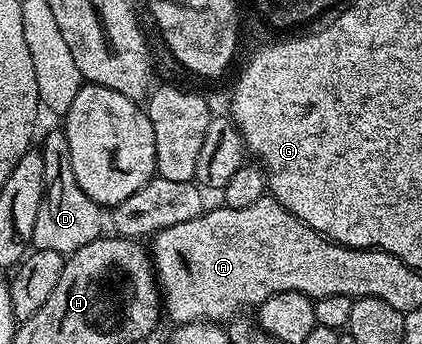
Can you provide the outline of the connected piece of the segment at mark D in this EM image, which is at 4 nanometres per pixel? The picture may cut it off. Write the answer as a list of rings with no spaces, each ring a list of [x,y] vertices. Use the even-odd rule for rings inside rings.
[[[65,130],[48,132],[42,139],[40,150],[44,157],[44,193],[40,201],[40,213],[36,213],[36,225],[32,229],[30,242],[37,249],[52,249],[65,257],[76,249],[84,249],[84,245],[96,241],[103,234],[104,211],[92,201],[92,197],[88,197],[88,193],[84,193],[84,189],[80,189],[72,173]]]

